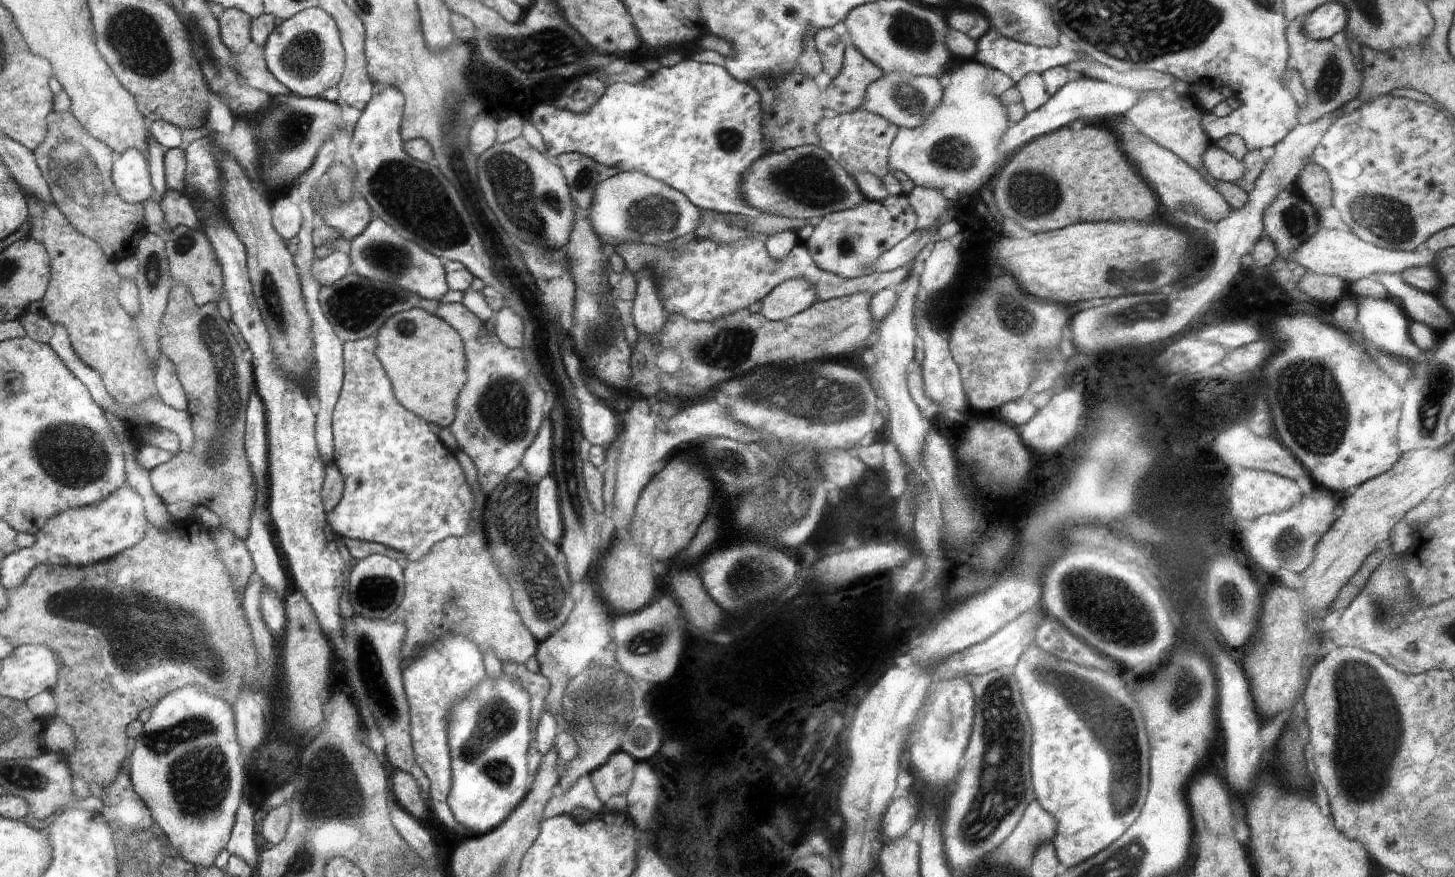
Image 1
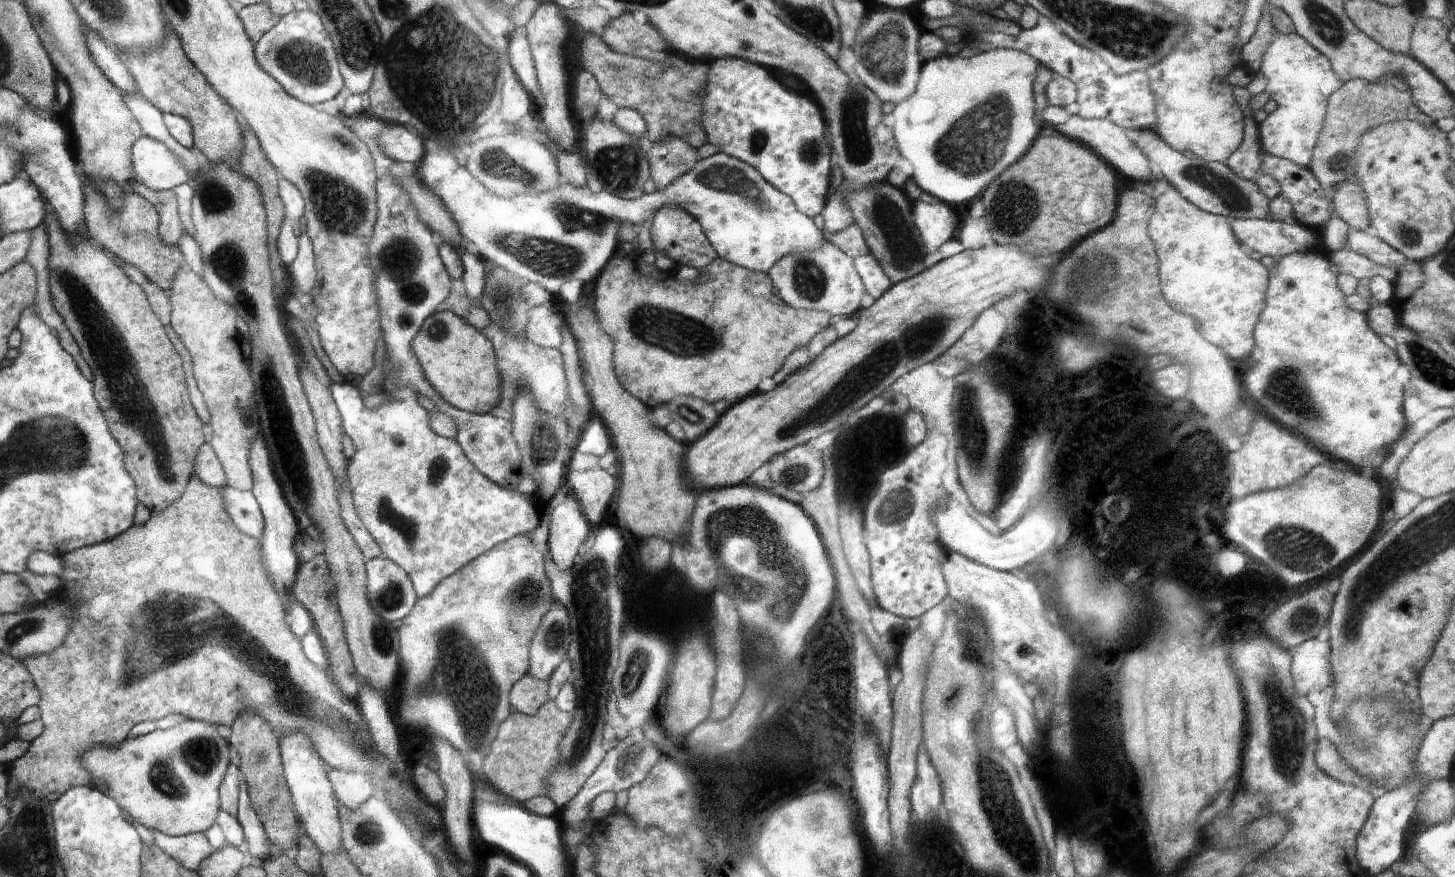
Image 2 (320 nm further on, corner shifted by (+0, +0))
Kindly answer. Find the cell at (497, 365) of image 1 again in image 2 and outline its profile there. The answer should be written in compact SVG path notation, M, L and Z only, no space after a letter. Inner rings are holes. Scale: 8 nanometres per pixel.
M490 323L482 329L484 335L492 340L493 347L500 350L500 360L497 358L501 381L503 382L503 402L500 408L512 414L511 408L515 394L520 387L526 387L533 392L538 406L546 412L562 412L565 408L565 400L568 398L568 383L562 365L562 355L558 349L549 349L530 343L524 339L514 339L500 328L497 323Z

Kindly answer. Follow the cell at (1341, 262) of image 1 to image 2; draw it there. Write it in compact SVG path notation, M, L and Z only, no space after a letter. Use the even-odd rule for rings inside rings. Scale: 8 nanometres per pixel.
M1231 219L1238 242L1249 252L1272 256L1276 260L1296 251L1319 250L1315 229L1276 219Z

